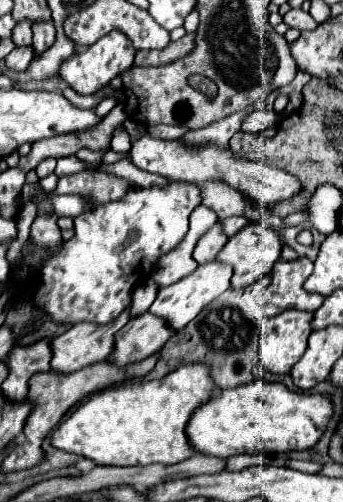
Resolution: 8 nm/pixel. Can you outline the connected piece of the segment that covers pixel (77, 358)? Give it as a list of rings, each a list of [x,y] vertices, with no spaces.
[[[130,306],[116,320],[112,320],[110,324],[92,324],[92,322],[78,322],[78,324],[74,324],[68,332],[64,332],[62,336],[52,340],[52,352],[54,352],[52,362],[50,362],[52,370],[68,374],[68,372],[74,372],[74,370],[80,370],[80,368],[88,366],[88,364],[96,364],[96,362],[106,360],[112,354],[116,332],[128,320],[130,320]]]

